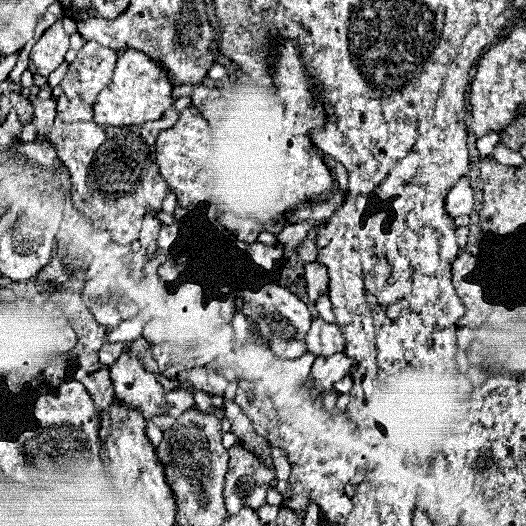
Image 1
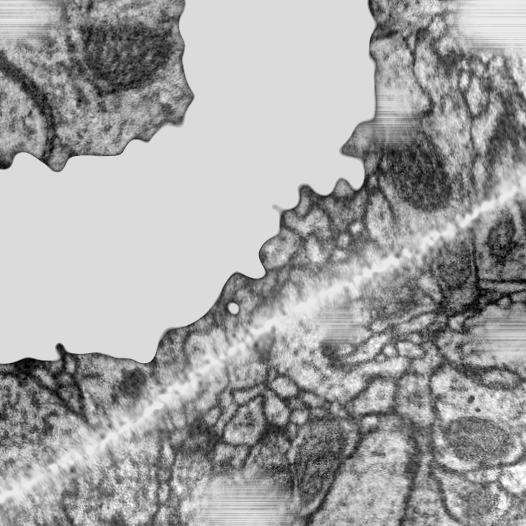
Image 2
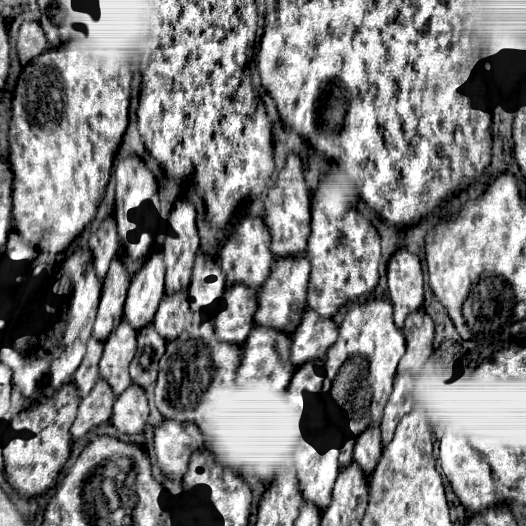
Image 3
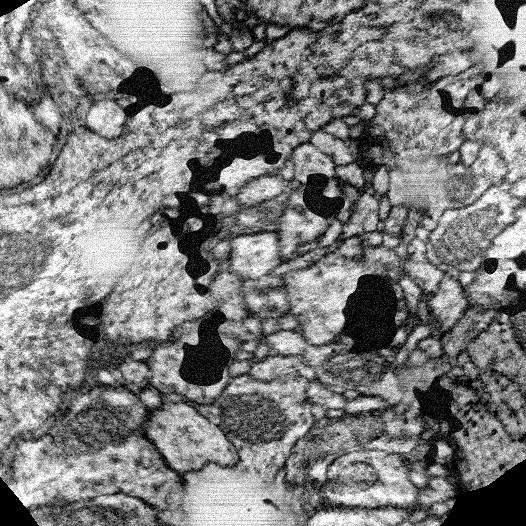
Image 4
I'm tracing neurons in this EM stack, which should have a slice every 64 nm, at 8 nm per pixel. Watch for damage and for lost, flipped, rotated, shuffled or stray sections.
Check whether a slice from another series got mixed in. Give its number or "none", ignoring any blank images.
3

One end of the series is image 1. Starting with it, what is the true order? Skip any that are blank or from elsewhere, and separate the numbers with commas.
1, 4, 2

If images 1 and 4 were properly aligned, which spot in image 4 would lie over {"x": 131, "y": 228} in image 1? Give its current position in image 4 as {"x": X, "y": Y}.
{"x": 296, "y": 380}

